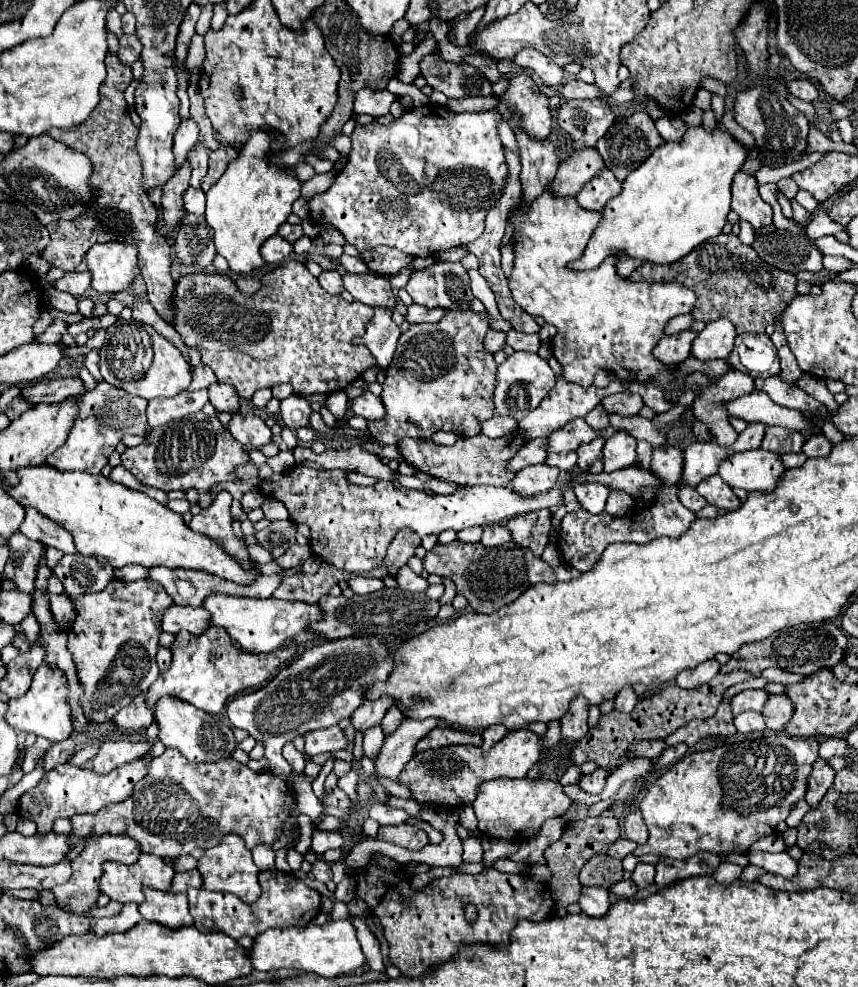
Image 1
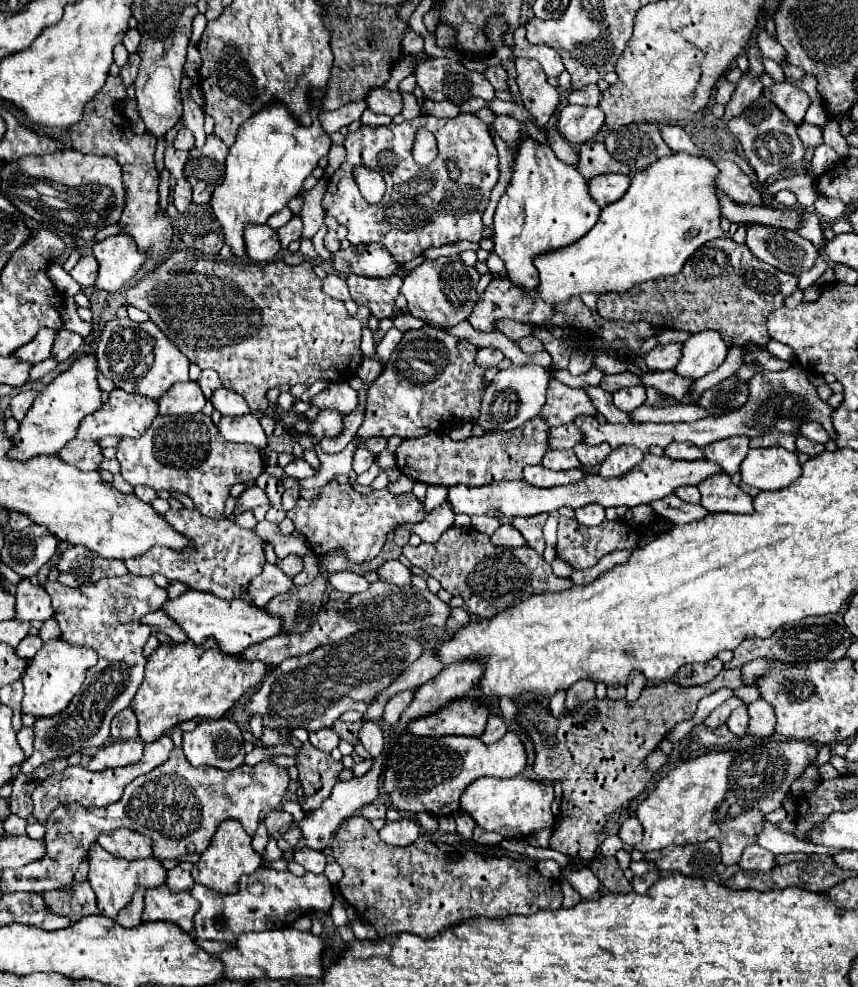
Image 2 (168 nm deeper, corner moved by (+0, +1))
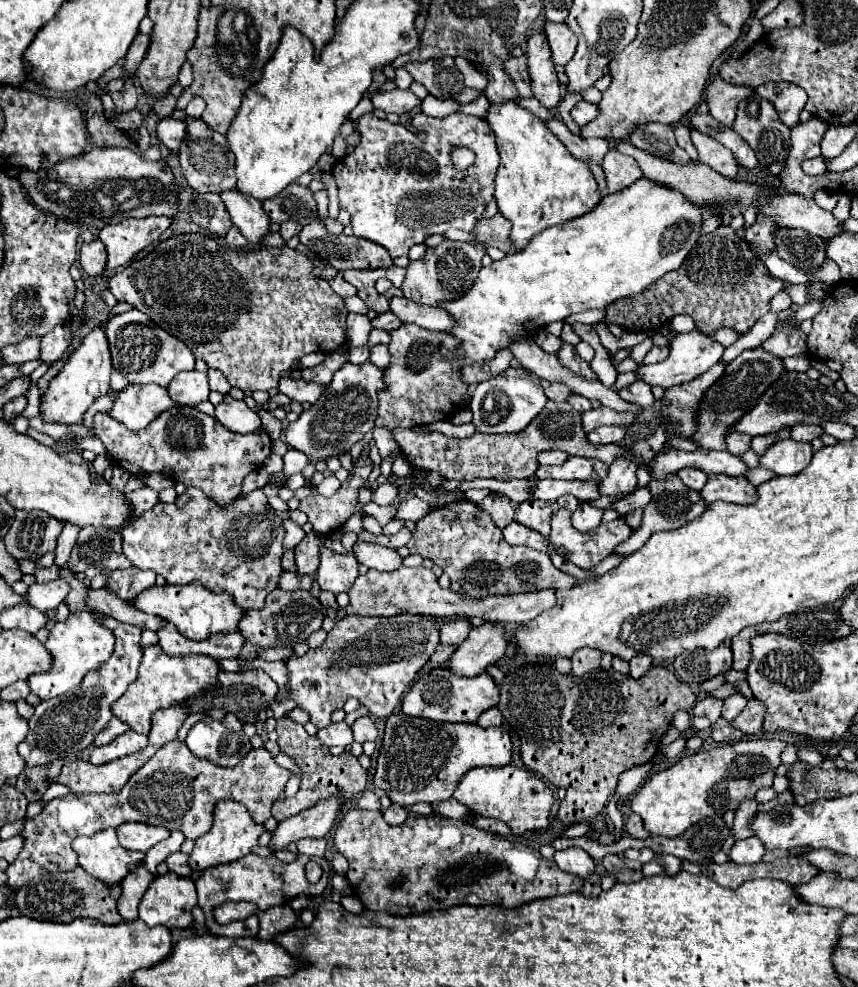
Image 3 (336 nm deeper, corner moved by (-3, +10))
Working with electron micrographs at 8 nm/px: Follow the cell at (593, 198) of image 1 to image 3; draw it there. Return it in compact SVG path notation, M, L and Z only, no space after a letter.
M616 149L606 153L602 169L606 175L606 193L618 193L642 177L638 163L632 157L618 153Z

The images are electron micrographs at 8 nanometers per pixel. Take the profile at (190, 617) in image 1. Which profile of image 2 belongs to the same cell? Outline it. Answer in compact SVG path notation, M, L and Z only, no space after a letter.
M161 610L145 614L141 618L141 624L151 626L153 632L165 632L173 642L185 642L185 634L181 632L181 628L177 628L177 624L173 624L173 620L169 620L169 616L165 616Z

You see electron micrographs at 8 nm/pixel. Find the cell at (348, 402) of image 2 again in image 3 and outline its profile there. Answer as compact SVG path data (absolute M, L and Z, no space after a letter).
M280 379L280 391L294 401L300 403L316 403L316 399L324 393L326 385L304 381L304 379Z

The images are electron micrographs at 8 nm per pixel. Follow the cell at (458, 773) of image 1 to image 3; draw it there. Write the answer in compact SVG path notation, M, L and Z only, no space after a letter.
M404 713L386 719L386 733L378 755L374 785L384 789L392 803L412 807L418 801L442 803L452 797L460 779L474 767L504 767L512 761L512 737L506 727L480 727L474 723L438 723Z

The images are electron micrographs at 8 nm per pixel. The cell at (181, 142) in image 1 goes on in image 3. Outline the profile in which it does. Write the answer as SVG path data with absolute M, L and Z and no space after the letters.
M162 119L158 123L158 139L162 145L166 145L172 151L180 149L180 143L184 139L184 131L186 131L184 121L178 121L178 119Z

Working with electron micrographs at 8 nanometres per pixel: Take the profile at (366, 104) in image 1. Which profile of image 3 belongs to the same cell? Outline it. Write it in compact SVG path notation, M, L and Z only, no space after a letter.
M392 89L372 95L372 103L376 109L384 109L386 113L402 115L406 111L412 111L414 107L420 107L420 99L410 89Z

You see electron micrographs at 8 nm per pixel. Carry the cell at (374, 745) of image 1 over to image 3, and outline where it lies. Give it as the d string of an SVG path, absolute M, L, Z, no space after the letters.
M370 717L356 719L356 723L352 725L352 731L354 731L354 741L358 741L358 743L376 741L376 737L378 737L378 729Z

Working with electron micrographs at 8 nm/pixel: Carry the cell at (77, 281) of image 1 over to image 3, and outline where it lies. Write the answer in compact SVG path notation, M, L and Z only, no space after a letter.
M94 239L90 243L84 243L80 247L80 267L96 277L104 271L104 265L106 265L106 251L104 251L104 245L100 243L100 239Z

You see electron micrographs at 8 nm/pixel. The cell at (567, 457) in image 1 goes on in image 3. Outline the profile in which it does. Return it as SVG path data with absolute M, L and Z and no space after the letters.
M542 451L538 455L538 461L540 461L540 465L560 465L568 457L570 455L564 455L564 451Z

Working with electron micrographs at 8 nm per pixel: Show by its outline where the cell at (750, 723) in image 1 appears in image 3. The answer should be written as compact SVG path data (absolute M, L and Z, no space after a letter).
M734 693L734 695L730 695L728 699L724 699L722 717L724 717L726 721L730 721L730 719L736 719L736 715L740 715L740 711L746 707L746 703L748 703L748 699L746 699L744 695L740 695L740 693Z

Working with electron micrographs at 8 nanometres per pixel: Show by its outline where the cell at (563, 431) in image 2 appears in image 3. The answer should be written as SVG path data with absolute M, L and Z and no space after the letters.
M600 407L582 415L582 427L584 427L584 433L588 433L600 425L630 425L634 423L634 419L636 417L632 413L618 413L614 409Z

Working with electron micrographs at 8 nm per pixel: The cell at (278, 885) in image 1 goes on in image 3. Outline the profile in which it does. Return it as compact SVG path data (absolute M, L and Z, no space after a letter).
M250 853L244 859L238 859L238 861L232 861L228 865L222 865L222 867L212 867L212 869L202 871L194 883L196 883L196 889L198 889L198 905L206 915L208 931L212 935L224 935L224 937L256 937L258 935L258 931L260 931L258 915L250 915L244 921L228 923L228 925L218 925L214 921L212 909L226 903L226 901L250 901L250 903L258 905L260 911L266 911L274 905L290 903L300 893L322 895L328 881L330 881L330 863L324 857L316 857L316 863L322 867L324 873L322 873L322 879L316 885L310 885L306 881L306 873L304 873L304 867L306 867L308 861L310 861L310 857L306 857L306 855L298 855L298 859L294 863L282 863L274 855L258 857L258 855Z

